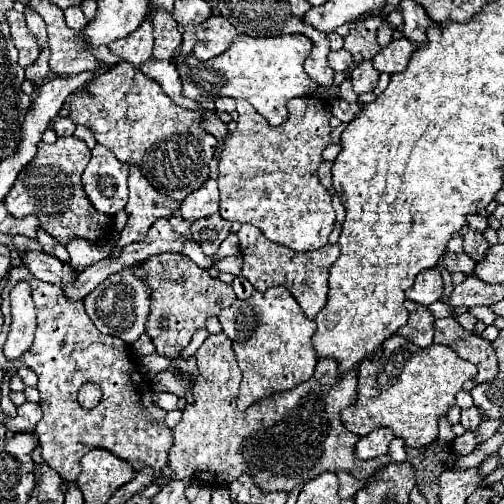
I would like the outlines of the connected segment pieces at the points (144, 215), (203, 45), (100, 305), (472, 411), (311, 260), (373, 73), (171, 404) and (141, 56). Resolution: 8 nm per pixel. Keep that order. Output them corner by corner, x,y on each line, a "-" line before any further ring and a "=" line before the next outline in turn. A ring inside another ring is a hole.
130,164
128,190
130,190
130,200
124,210
128,212
130,220
120,233
120,239
110,257
118,257
126,244
140,242
140,238
146,236
148,228
156,222
156,218
162,216
168,218
178,208
178,204
160,194
134,164
=
220,14
208,18
200,26
196,26
198,42
194,46
194,56
198,60
210,60
220,56
232,40
238,36
238,30
=
140,264
122,268
120,272
112,274
104,282
100,282
100,286
96,286
96,290
92,290
92,294
88,294
88,298
84,298
86,312
102,334
118,336
130,344
144,334
146,318
148,318
150,306
152,306
148,282
144,282
144,278
138,276
138,270
140,270
=
472,406
472,408
468,408
468,410
462,410
462,418
460,418
460,424
462,424
466,430
472,430
472,432
474,432
474,430
476,430
479,425
479,419
479,408
=
242,224
238,230
240,238
240,252
244,258
242,264
242,276
260,292
272,288
272,286
284,286
300,304
304,314
308,318
314,318
326,304
326,294
328,294
328,270
336,262
340,248
338,244
322,246
320,250
310,250
310,252
294,252
282,244
266,240
262,230
254,224
=
364,60
360,62
354,70
352,70
352,84
354,84
354,92
356,94
362,94
362,92
370,92
374,90
376,82
378,82
378,76
380,72
372,66
370,60
=
158,392
158,394
156,394
156,404
158,404
160,408
164,408
166,412
176,410
178,396
176,396
176,394
162,394
162,392
=
144,20
138,30
134,30
122,40
114,40
108,48
114,56
118,56
118,64
130,62
140,70
140,66
152,56
152,46
154,46
152,24

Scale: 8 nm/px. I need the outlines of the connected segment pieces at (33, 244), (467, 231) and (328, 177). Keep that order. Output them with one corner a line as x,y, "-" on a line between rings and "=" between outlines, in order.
10,236
10,238
12,238
14,250
18,252
18,256
22,256
26,250
40,250
42,252
42,246
38,244
38,240
32,240
26,236
=
464,226
460,230
460,236
464,238
464,252
470,258
474,258
476,262
480,262
486,256
486,250
490,248
490,244
486,242
486,238
478,230
474,230
470,226
=
322,162
320,168
318,168
320,182
322,182
322,186
324,186
326,190
332,188
332,172
330,172
330,168
332,168
332,162

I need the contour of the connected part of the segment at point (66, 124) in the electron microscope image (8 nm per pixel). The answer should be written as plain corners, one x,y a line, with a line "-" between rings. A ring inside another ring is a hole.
58,118
52,128
54,128
54,132
56,132
58,136
72,136
76,124
72,124
70,118

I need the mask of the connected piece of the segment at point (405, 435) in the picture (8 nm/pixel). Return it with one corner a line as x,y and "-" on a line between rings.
398,334
388,338
382,350
378,360
364,360
360,364
358,400
342,412
342,424
358,436
366,436
374,428
384,426
390,428
394,436
400,436
406,446
426,448
438,436
438,420
448,414
462,384
472,380
478,368
458,358
458,354
446,346
432,344
420,348

